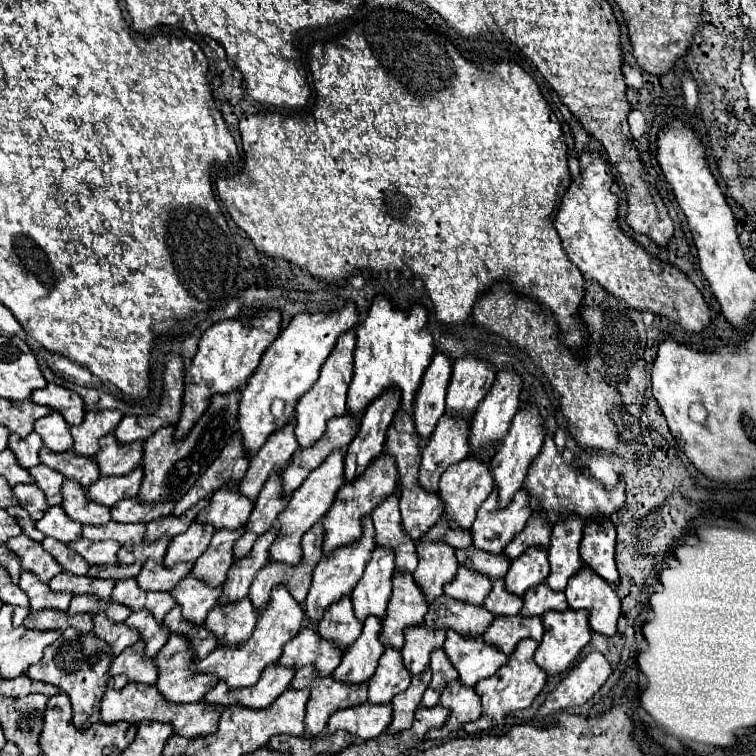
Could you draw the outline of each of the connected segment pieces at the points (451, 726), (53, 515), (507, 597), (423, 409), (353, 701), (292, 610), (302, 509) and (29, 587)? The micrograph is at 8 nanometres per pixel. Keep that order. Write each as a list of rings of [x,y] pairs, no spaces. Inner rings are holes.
[[[460,681],[448,683],[444,687],[440,703],[448,707],[452,713],[448,717],[448,723],[440,729],[432,729],[428,733],[428,739],[444,739],[452,731],[460,729],[468,721],[476,721],[480,717],[480,695],[476,695],[474,687],[460,687]]]
[[[60,505],[50,507],[48,513],[36,523],[36,527],[44,533],[50,535],[62,543],[70,543],[80,539],[80,531],[82,531],[82,523],[72,523],[68,519],[68,515],[64,515],[64,509]]]
[[[504,579],[492,581],[492,591],[488,593],[488,599],[484,599],[484,605],[488,611],[498,615],[518,615],[522,609],[520,595],[512,595],[510,591],[504,591]]]
[[[436,353],[422,377],[420,391],[416,393],[416,403],[414,403],[414,421],[422,439],[430,437],[438,419],[444,415],[444,403],[446,403],[444,399],[450,375],[452,375],[450,357],[446,353]]]
[[[300,667],[292,679],[294,689],[310,687],[308,711],[306,711],[306,731],[304,735],[320,735],[332,713],[338,709],[348,709],[366,703],[368,683],[344,683],[332,679],[332,675],[316,675],[312,667]]]
[[[276,585],[270,593],[270,601],[268,601],[266,609],[258,617],[256,629],[250,635],[250,639],[244,641],[244,645],[240,645],[240,647],[216,647],[212,653],[208,653],[204,659],[200,659],[200,663],[196,663],[194,669],[196,669],[196,673],[214,671],[220,679],[226,681],[226,685],[230,689],[250,687],[260,679],[260,673],[264,671],[264,667],[268,667],[280,659],[282,647],[302,629],[302,623],[304,623],[304,609],[294,601],[294,597],[290,595],[290,591],[284,585]]]
[[[332,451],[332,455],[328,455],[326,463],[316,467],[316,471],[312,471],[308,475],[308,479],[292,493],[292,497],[288,501],[288,507],[278,515],[280,533],[278,533],[276,541],[270,547],[270,559],[272,561],[280,561],[280,563],[286,563],[286,565],[300,563],[300,541],[302,541],[302,535],[314,523],[322,521],[322,517],[332,507],[336,491],[342,485],[344,485],[344,451]]]
[[[22,571],[20,587],[30,597],[32,611],[40,611],[40,609],[66,611],[70,605],[70,599],[72,599],[72,595],[68,595],[68,591],[60,591],[60,593],[52,591],[48,587],[48,583],[42,583],[36,575],[32,575],[32,571]]]

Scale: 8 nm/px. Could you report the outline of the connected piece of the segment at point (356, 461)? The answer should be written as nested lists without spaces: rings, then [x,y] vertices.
[[[384,391],[380,399],[368,405],[360,419],[360,429],[346,451],[346,481],[354,481],[384,451],[384,435],[398,405],[400,395],[396,391]]]

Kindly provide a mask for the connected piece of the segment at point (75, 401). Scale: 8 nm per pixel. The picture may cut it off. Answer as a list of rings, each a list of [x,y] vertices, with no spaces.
[[[48,383],[44,389],[32,393],[32,401],[38,405],[48,405],[64,415],[70,425],[80,425],[84,419],[84,401],[78,393],[60,387],[56,383]]]

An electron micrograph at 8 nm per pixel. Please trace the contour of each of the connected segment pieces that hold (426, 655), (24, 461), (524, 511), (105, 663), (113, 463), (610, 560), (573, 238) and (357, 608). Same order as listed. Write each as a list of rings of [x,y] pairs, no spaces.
[[[426,625],[420,627],[408,627],[404,631],[404,647],[402,657],[404,665],[412,675],[424,673],[430,665],[430,653],[432,649],[442,647],[446,639],[446,629],[428,629]]]
[[[12,433],[10,441],[8,441],[8,447],[14,451],[14,455],[18,457],[18,461],[20,461],[20,465],[24,469],[30,469],[30,467],[34,467],[34,465],[40,463],[40,459],[38,459],[38,451],[42,447],[40,435],[30,433],[28,437],[22,439],[16,433]]]
[[[524,487],[516,491],[512,503],[500,511],[496,503],[496,489],[478,509],[476,521],[472,525],[472,545],[482,551],[502,553],[504,547],[524,529],[524,523],[532,515],[528,503],[528,491]]]
[[[68,627],[56,643],[48,645],[44,649],[44,655],[38,663],[34,663],[26,675],[32,681],[42,681],[42,683],[52,683],[56,685],[62,693],[66,693],[72,701],[74,709],[74,725],[78,729],[88,729],[100,719],[100,699],[106,691],[106,687],[114,683],[114,677],[108,675],[108,667],[112,663],[112,647],[108,647],[102,639],[96,639],[96,635],[80,635],[74,627]]]
[[[108,433],[100,439],[100,451],[94,459],[102,475],[128,475],[128,471],[140,465],[142,451],[144,443],[130,443],[128,447],[120,447],[114,435]]]
[[[604,519],[604,523],[600,525],[586,523],[584,537],[580,543],[580,557],[594,573],[598,573],[610,585],[618,583],[614,547],[616,547],[616,529],[610,519]]]
[[[582,153],[580,175],[562,197],[554,227],[562,239],[562,247],[584,277],[596,279],[606,291],[622,299],[634,309],[650,309],[672,319],[686,331],[698,333],[710,323],[710,309],[698,287],[670,263],[660,263],[640,243],[628,237],[618,225],[618,195],[612,193],[614,173],[598,153]]]
[[[376,547],[370,563],[364,569],[362,579],[352,591],[354,613],[360,621],[364,621],[368,615],[386,615],[392,593],[392,567],[392,551],[388,551],[388,547]]]

